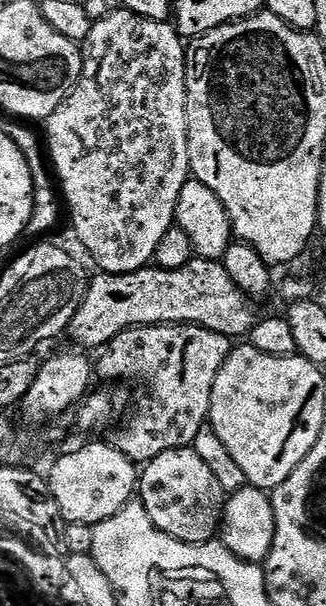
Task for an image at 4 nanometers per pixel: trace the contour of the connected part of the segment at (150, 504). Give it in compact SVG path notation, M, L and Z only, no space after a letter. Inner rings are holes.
M190 446L158 453L158 457L143 464L138 475L138 501L162 533L183 543L210 543L217 538L220 520L224 518L226 493L222 485L218 485L218 477L214 477L214 472L206 466L206 461L202 461L202 457L198 457L196 450Z

